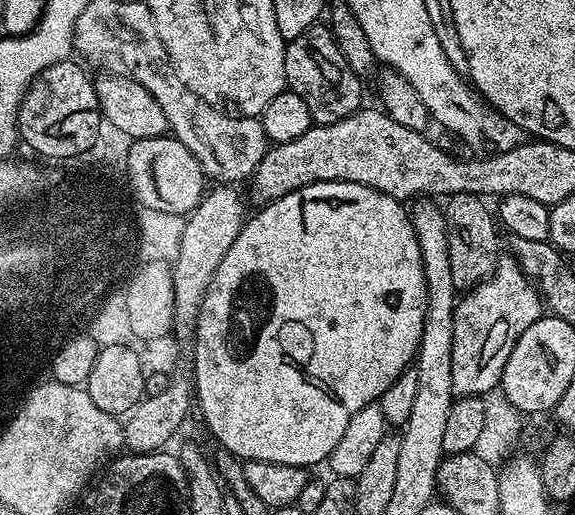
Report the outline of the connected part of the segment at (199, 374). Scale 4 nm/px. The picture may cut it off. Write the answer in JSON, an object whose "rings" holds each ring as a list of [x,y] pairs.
{"rings":[[[312,183],[302,191],[292,191],[273,203],[264,204],[258,215],[250,214],[246,218],[239,237],[235,237],[235,245],[231,245],[231,249],[227,249],[227,257],[219,261],[219,269],[203,297],[195,338],[191,343],[191,375],[195,380],[196,406],[197,403],[201,406],[201,415],[210,433],[229,454],[242,461],[254,459],[306,469],[313,469],[316,463],[324,464],[339,437],[343,437],[343,429],[347,429],[351,417],[355,417],[359,409],[378,402],[387,385],[398,379],[416,360],[427,313],[427,281],[413,220],[410,212],[401,207],[404,207],[402,200],[387,197],[387,193],[379,193],[367,185]]]}

